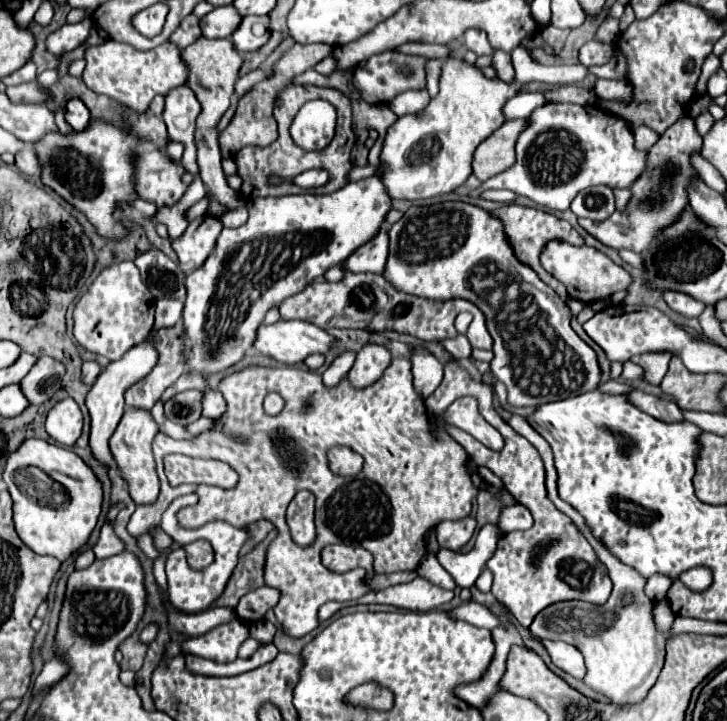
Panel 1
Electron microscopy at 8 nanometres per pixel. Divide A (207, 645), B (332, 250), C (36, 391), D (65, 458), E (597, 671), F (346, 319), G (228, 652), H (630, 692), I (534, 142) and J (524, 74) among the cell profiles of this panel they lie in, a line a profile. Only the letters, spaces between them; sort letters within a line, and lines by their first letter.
A G
B
C
D
E H
F
I
J

